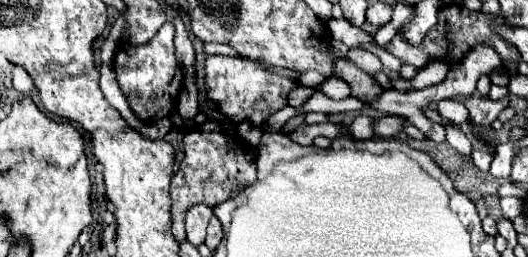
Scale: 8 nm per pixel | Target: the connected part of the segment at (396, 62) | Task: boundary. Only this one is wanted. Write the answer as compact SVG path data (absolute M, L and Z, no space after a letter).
M366 45L365 47L363 47L363 49L377 55L379 59L382 61L382 64L385 68L400 74L400 69L402 68L403 64L398 58L385 52L380 47L375 45Z

